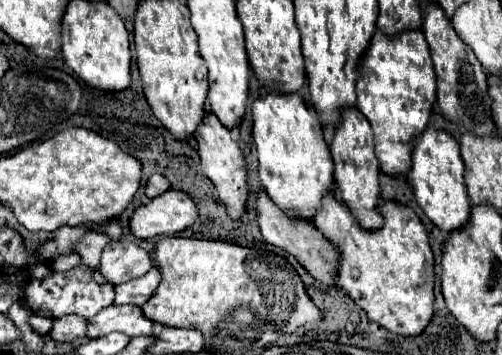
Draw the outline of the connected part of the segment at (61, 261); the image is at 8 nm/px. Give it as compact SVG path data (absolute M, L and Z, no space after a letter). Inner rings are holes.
M71 252L71 254L61 254L61 256L57 256L55 260L49 262L49 266L51 266L53 270L57 270L57 272L71 270L71 268L75 268L75 264L79 264L79 256L75 256L73 252Z

